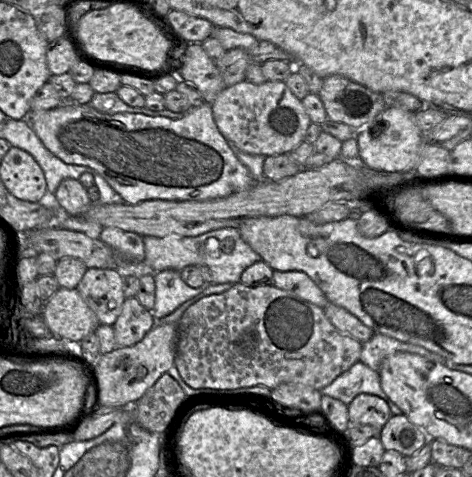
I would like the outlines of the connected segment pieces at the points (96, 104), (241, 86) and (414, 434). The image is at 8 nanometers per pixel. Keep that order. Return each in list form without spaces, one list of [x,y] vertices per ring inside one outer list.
[[[95,92],[90,103],[96,110],[108,113],[140,113],[147,116],[156,117],[163,116],[171,119],[180,119],[185,116],[182,112],[172,112],[168,109],[161,111],[153,111],[144,107],[131,107],[119,98],[116,92],[98,93]]]
[[[243,80],[226,86],[215,98],[212,113],[224,137],[250,154],[264,156],[290,152],[304,140],[311,120],[302,104],[285,81],[265,81],[254,84]]]
[[[392,415],[383,426],[380,440],[385,450],[394,450],[409,457],[420,450],[429,436],[403,415]]]

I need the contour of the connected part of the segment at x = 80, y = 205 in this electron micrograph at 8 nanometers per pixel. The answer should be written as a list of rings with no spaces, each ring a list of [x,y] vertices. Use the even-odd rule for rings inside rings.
[[[79,179],[62,180],[54,195],[58,202],[58,210],[55,214],[82,215],[92,204],[87,188]]]

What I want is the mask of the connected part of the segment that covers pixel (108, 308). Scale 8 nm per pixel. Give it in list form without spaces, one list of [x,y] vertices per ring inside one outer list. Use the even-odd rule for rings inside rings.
[[[88,268],[76,289],[100,324],[115,323],[126,299],[121,272],[117,269]]]

